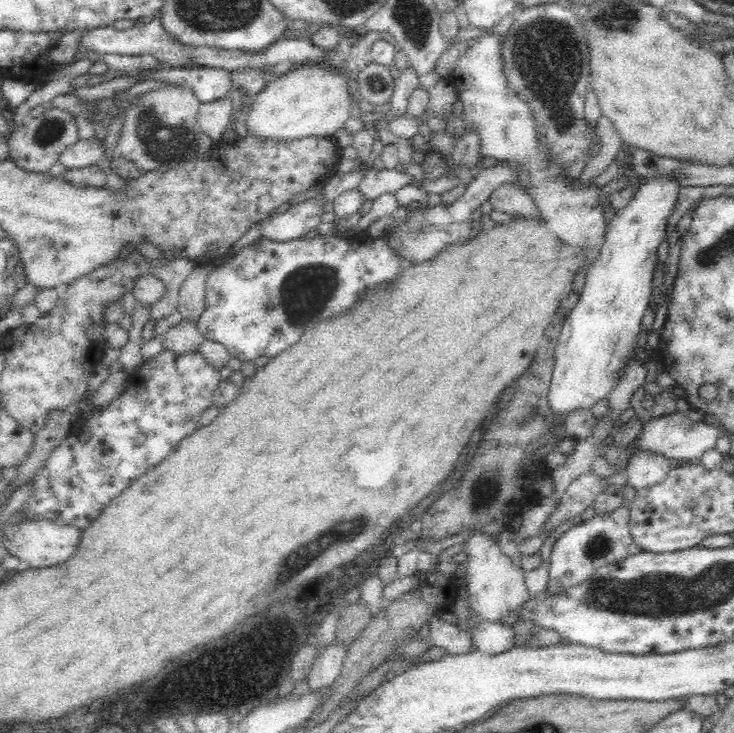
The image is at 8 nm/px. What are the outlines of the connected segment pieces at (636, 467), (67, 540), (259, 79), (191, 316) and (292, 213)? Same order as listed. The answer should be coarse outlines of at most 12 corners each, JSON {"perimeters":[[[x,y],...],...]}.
{"perimeters":[[[638,453],[625,471],[636,490],[664,481],[671,460]],[[19,522],[2,545],[30,568],[66,562],[83,530]],[[298,61],[244,65],[228,73],[231,90],[256,96]],[[196,266],[182,284],[177,311],[197,324],[206,310],[204,280],[211,267]],[[322,196],[261,222],[279,243],[306,236],[323,214]]]}

